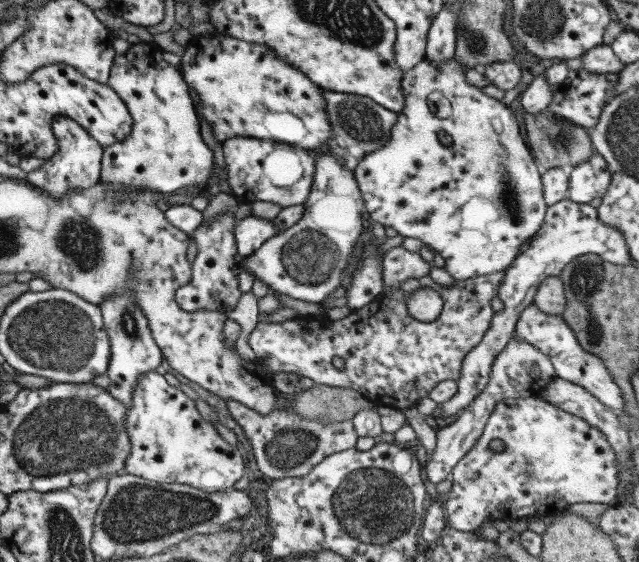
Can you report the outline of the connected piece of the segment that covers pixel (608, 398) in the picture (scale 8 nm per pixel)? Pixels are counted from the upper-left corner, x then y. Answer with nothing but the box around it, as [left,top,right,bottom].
[515,308,623,414]

